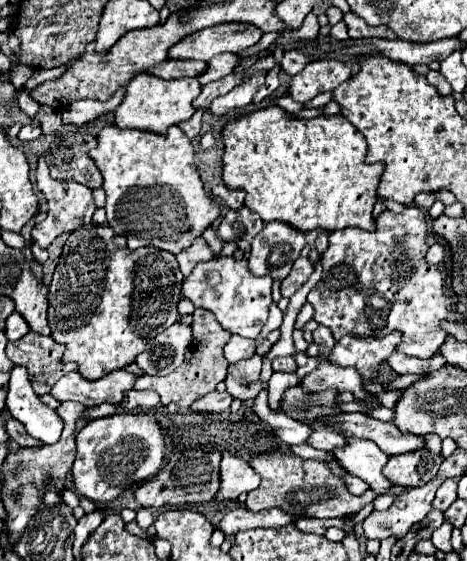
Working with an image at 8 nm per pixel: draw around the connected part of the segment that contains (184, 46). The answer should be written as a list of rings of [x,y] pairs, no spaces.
[[[222,23],[218,27],[208,27],[188,35],[168,51],[168,57],[210,61],[214,55],[226,51],[240,53],[256,45],[260,37],[262,31],[250,23]]]

